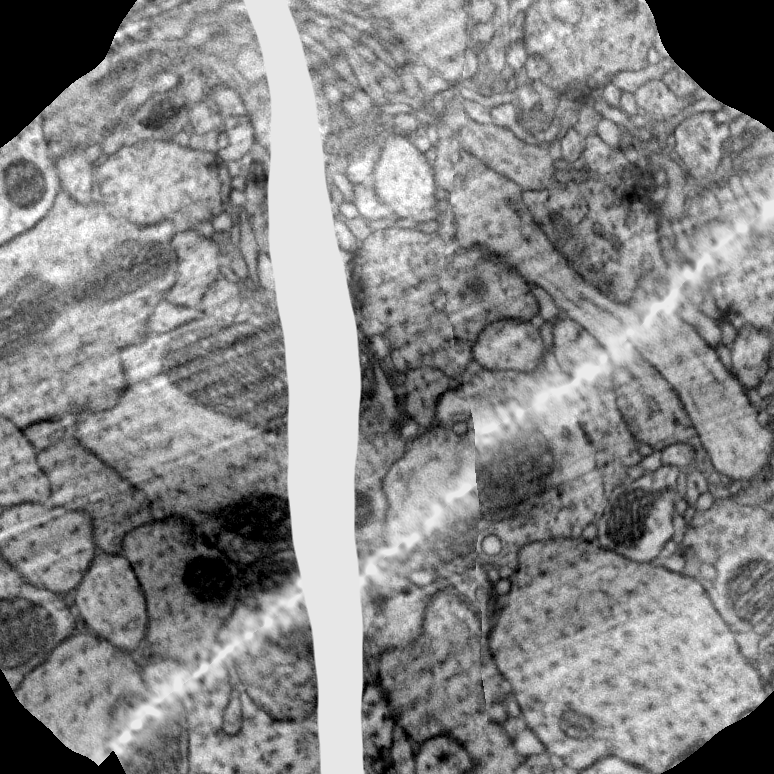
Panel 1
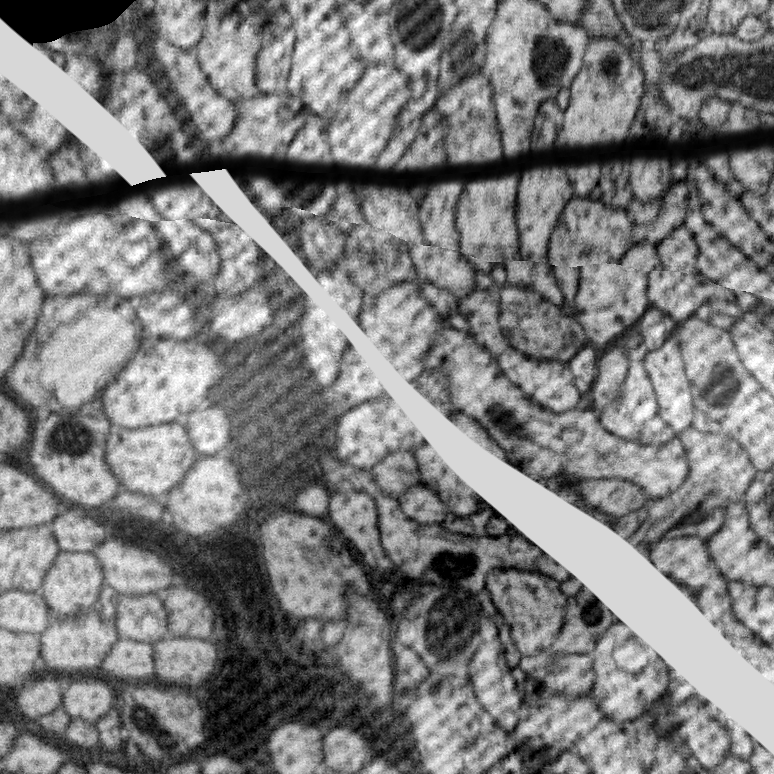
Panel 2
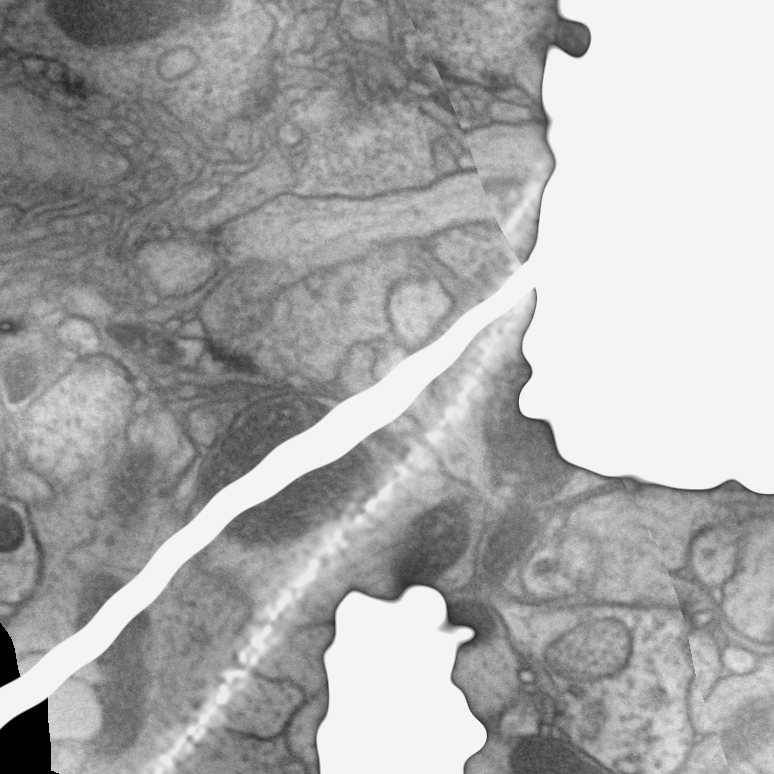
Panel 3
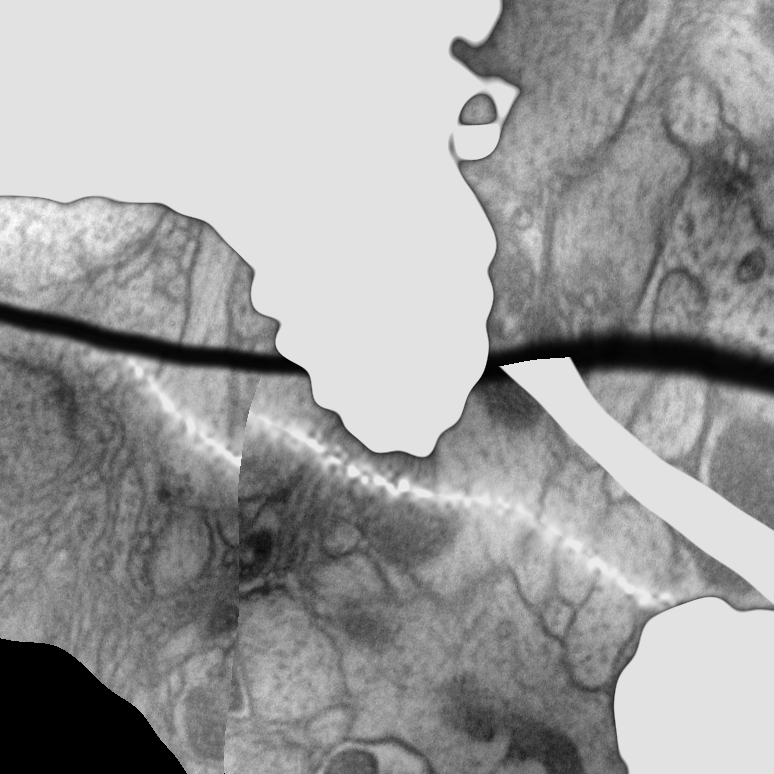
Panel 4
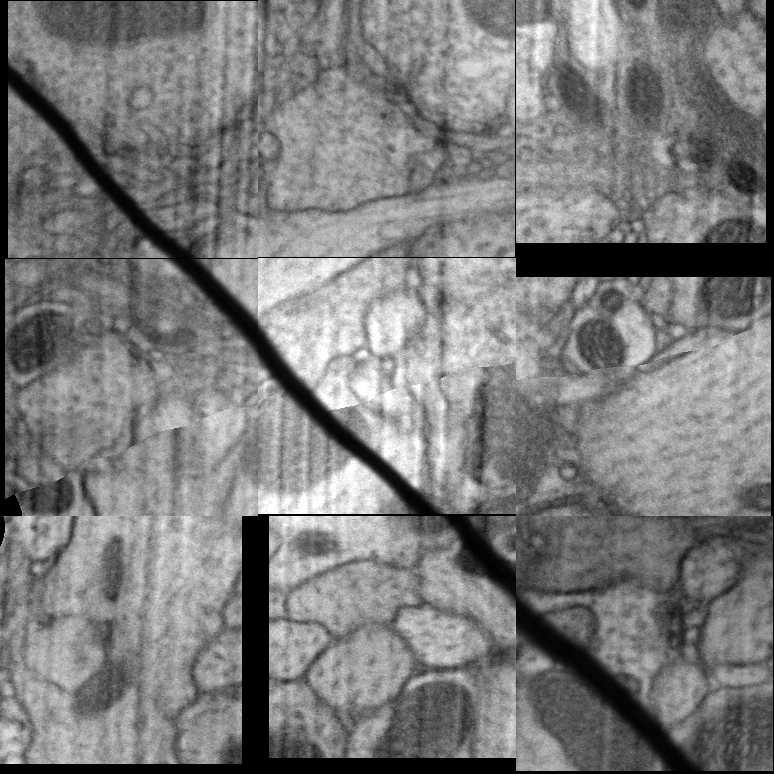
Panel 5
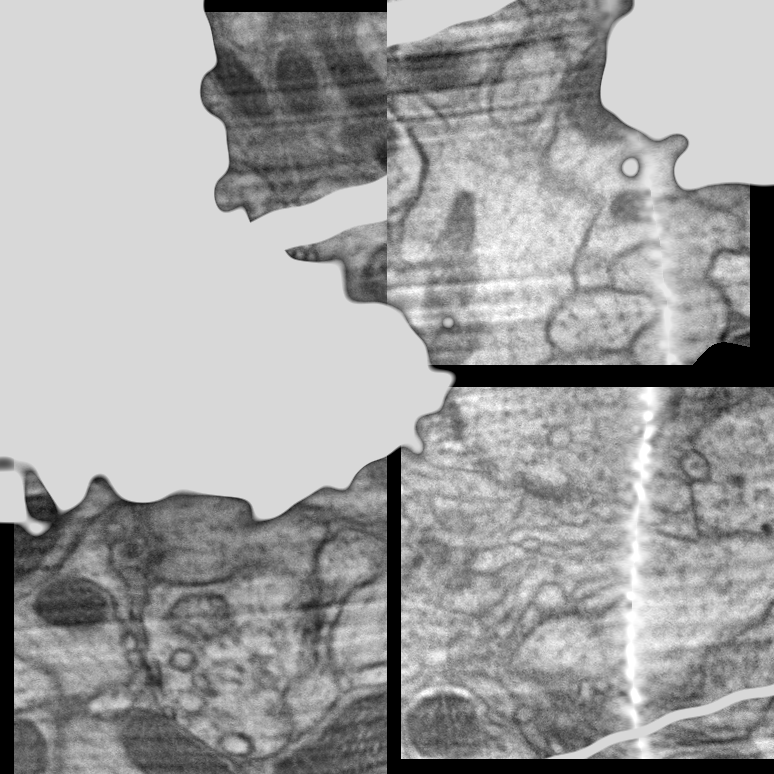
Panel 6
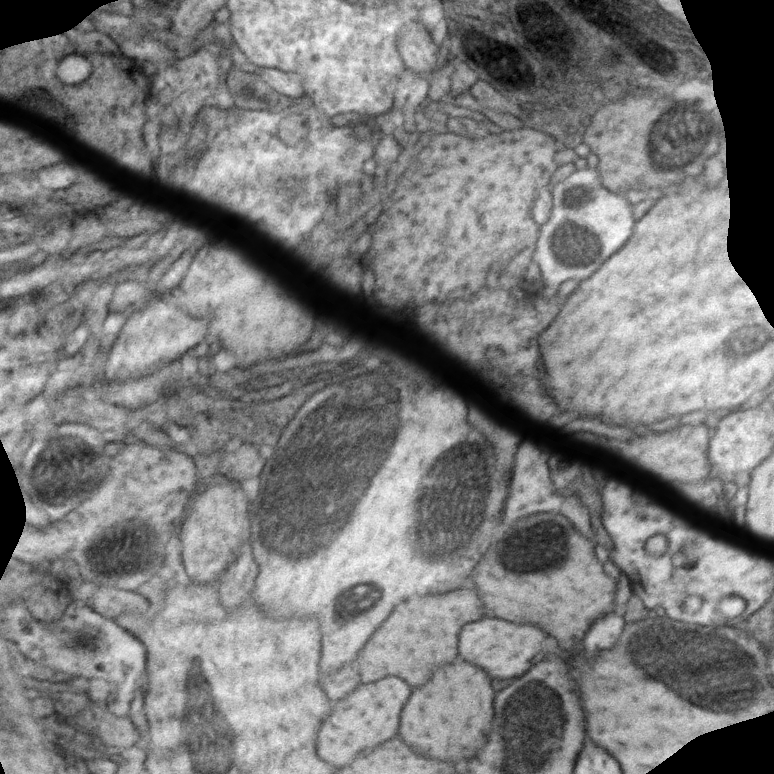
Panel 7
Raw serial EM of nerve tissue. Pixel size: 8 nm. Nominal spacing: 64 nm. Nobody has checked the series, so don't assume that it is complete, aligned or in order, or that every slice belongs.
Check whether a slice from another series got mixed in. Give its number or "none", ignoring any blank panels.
2

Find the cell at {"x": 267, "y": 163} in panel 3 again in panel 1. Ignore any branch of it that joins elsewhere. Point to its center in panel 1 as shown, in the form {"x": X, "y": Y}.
{"x": 533, "y": 169}

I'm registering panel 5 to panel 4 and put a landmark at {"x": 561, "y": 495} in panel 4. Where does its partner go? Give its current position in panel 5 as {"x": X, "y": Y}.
{"x": 372, "y": 575}

